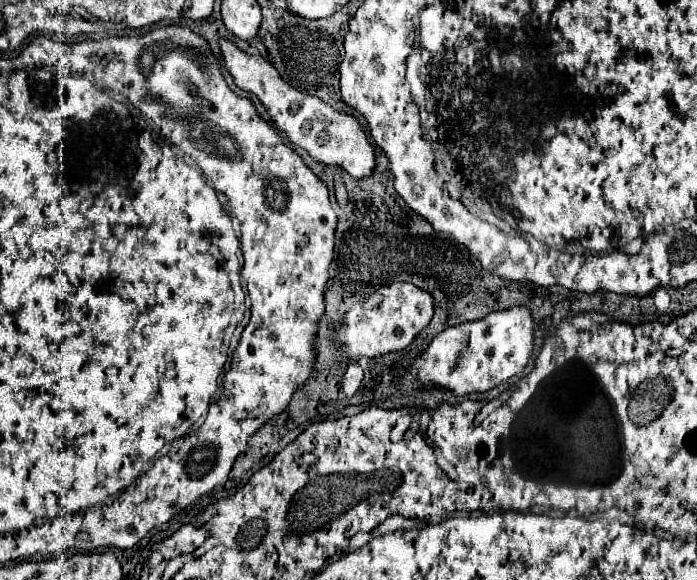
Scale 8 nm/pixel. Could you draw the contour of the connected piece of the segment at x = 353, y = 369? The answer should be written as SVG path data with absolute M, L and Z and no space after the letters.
M351 363L343 375L343 381L341 381L341 391L347 395L347 397L353 397L357 391L359 391L359 385L363 381L363 375L365 371L357 365L357 363Z

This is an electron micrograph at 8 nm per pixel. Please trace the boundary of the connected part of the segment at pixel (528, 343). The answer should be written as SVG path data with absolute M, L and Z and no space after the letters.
M515 305L505 311L489 313L487 317L463 323L439 333L427 351L423 351L401 381L399 391L411 395L419 383L447 387L457 395L485 393L503 381L519 375L535 351L535 321L527 307Z

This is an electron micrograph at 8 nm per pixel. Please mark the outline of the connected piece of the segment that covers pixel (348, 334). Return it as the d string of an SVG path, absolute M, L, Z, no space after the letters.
M391 283L387 287L381 287L373 295L369 295L365 301L355 303L353 309L345 313L345 321L335 335L335 339L341 343L341 359L339 361L345 361L345 359L355 361L357 357L379 357L385 353L403 351L421 333L421 329L425 329L429 325L431 317L433 317L433 299L429 293L417 289L411 283Z

